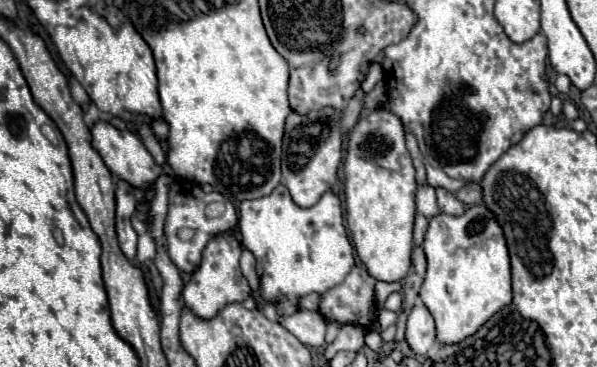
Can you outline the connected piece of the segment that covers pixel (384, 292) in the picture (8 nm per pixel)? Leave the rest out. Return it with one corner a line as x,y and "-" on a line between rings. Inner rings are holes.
382,281
376,283
376,303
378,303
378,311
382,309
382,303
386,301
386,297
388,297
390,293
394,293
394,291
400,291
400,285
398,285
398,283
392,283
392,285
382,283

